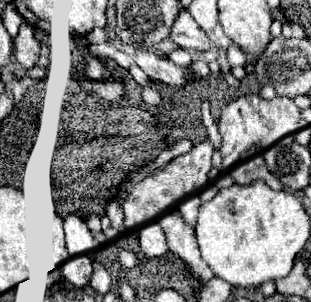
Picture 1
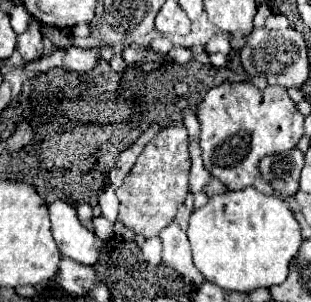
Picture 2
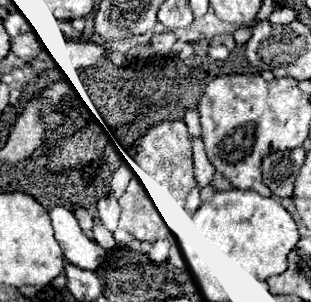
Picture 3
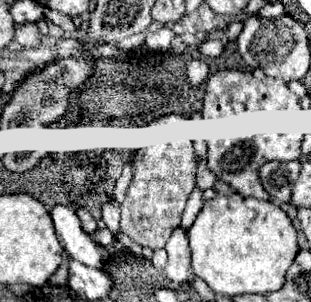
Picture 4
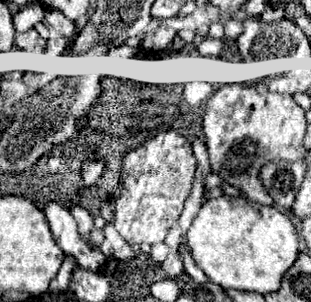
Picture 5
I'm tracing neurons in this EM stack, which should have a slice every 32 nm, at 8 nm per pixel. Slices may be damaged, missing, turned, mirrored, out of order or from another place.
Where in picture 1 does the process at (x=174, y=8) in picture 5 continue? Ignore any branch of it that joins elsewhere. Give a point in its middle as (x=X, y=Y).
(x=187, y=34)

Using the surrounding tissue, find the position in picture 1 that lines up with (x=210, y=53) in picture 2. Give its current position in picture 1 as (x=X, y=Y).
(x=227, y=66)

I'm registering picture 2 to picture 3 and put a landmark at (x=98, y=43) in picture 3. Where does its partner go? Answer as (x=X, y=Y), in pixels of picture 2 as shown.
(x=98, y=49)

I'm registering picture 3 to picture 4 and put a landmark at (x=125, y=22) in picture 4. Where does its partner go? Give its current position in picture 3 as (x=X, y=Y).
(x=127, y=24)

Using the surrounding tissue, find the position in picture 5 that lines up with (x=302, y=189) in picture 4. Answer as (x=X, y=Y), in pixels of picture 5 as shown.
(x=306, y=195)

